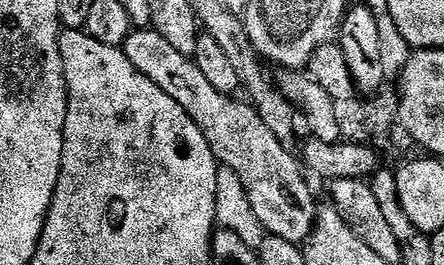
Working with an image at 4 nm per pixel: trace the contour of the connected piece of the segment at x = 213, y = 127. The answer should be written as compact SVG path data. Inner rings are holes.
M154 28L136 29L131 32L128 39L125 40L123 51L125 57L137 70L155 82L164 93L170 94L171 98L187 111L192 121L203 130L204 137L207 138L208 145L211 146L212 154L218 163L224 168L233 170L241 180L251 207L264 226L266 233L283 238L284 241L298 246L304 245L313 235L318 222L319 203L317 204L308 182L301 174L303 170L298 159L290 149L283 147L275 134L272 134L267 124L259 116L257 109L246 101L239 102L237 98L217 90L210 84L192 57L181 54L171 42L168 42L167 38Z

